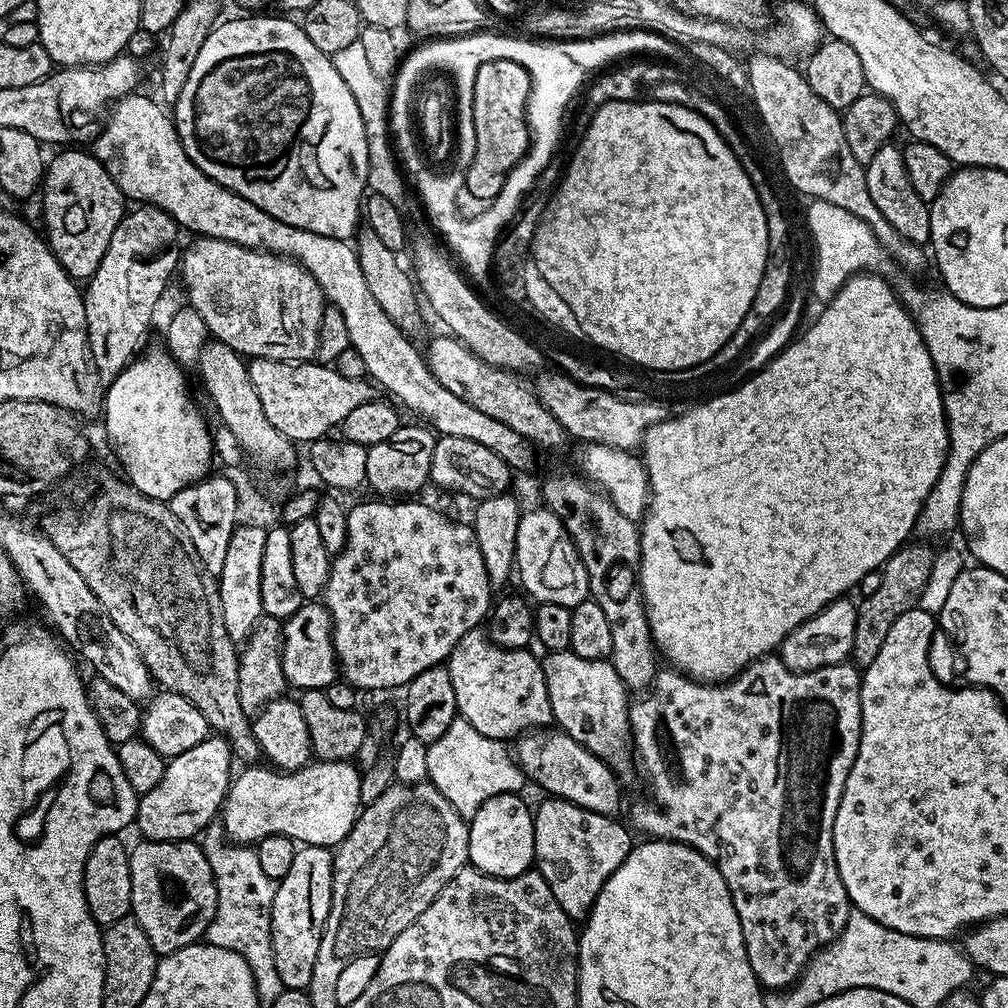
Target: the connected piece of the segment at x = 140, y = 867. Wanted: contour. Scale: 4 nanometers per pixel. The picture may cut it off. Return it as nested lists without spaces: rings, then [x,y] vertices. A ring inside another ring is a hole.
[[[140,842],[130,852],[131,915],[158,954],[182,950],[205,935],[216,914],[214,874],[196,842]]]

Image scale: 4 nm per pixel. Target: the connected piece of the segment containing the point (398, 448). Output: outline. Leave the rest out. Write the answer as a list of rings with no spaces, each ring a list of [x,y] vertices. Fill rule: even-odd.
[[[405,423],[386,442],[378,442],[368,449],[366,454],[366,484],[372,487],[377,497],[380,498],[408,498],[419,490],[423,484],[429,483],[431,474],[431,459],[437,437],[433,429],[421,426],[419,423]]]

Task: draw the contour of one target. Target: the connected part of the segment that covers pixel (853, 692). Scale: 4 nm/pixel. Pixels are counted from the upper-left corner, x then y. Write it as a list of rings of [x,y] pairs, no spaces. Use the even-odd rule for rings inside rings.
[[[769,654],[762,657],[761,660],[755,660],[753,664],[743,668],[731,680],[719,683],[709,684],[693,680],[691,676],[684,675],[683,672],[675,670],[657,671],[655,680],[650,685],[650,691],[640,701],[633,703],[628,709],[628,717],[632,723],[632,747],[635,755],[640,755],[640,764],[644,767],[644,772],[648,775],[648,784],[652,787],[652,796],[656,800],[652,800],[649,804],[636,804],[632,808],[632,824],[631,827],[637,833],[641,832],[641,837],[651,838],[653,840],[673,840],[679,844],[690,846],[711,862],[714,867],[722,874],[722,878],[726,878],[726,886],[732,895],[734,902],[734,910],[738,910],[738,918],[742,922],[742,938],[746,942],[746,954],[750,958],[750,970],[754,970],[754,974],[758,978],[758,982],[765,989],[768,990],[783,990],[792,987],[793,984],[799,980],[804,973],[804,968],[812,961],[812,957],[820,951],[821,948],[831,944],[832,941],[837,940],[842,934],[842,930],[846,926],[850,915],[850,901],[846,894],[846,886],[842,886],[842,878],[836,869],[836,859],[834,858],[834,818],[838,814],[838,802],[842,798],[842,790],[846,786],[846,778],[850,774],[850,766],[854,766],[854,758],[858,754],[858,746],[860,745],[860,678],[862,675],[861,669],[855,663],[845,662],[842,664],[831,664],[830,666],[822,666],[818,670],[810,670],[809,672],[791,672],[786,665],[784,665],[779,658],[779,655]]]

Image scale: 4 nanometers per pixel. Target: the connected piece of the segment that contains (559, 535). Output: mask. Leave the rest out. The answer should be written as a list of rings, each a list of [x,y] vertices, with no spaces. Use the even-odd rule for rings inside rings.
[[[537,506],[523,513],[518,522],[515,571],[520,572],[520,584],[533,601],[573,608],[589,599],[588,571],[558,514]]]

